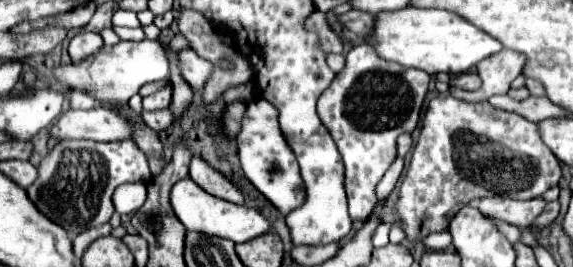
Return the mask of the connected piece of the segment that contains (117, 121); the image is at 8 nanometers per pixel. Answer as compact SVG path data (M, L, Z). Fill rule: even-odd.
M95 106L91 110L69 110L51 126L55 140L131 140L131 124L123 120L113 108Z

